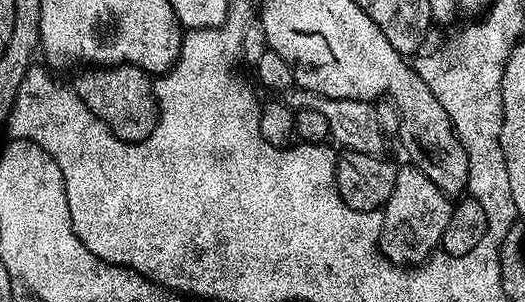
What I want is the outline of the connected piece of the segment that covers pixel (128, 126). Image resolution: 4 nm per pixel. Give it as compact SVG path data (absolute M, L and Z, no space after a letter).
M91 65L75 82L74 93L84 100L86 107L106 125L114 135L125 142L143 142L158 123L158 98L154 94L151 75L138 66Z

